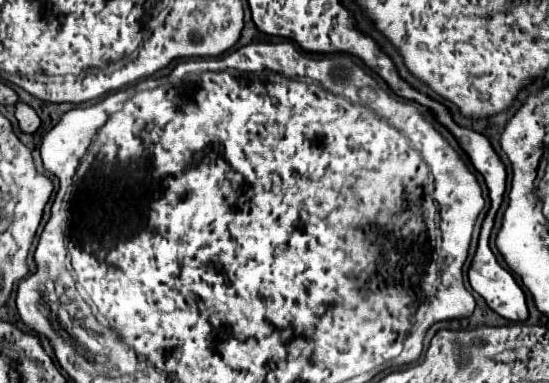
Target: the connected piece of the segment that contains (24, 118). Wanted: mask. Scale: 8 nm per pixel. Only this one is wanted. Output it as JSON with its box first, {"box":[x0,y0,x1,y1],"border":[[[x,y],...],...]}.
{"box":[16,102,40,132],"border":[[[18,102],[16,104],[16,118],[18,118],[18,126],[22,132],[36,132],[38,126],[40,126],[40,118],[36,114],[36,110],[24,102]]]}

